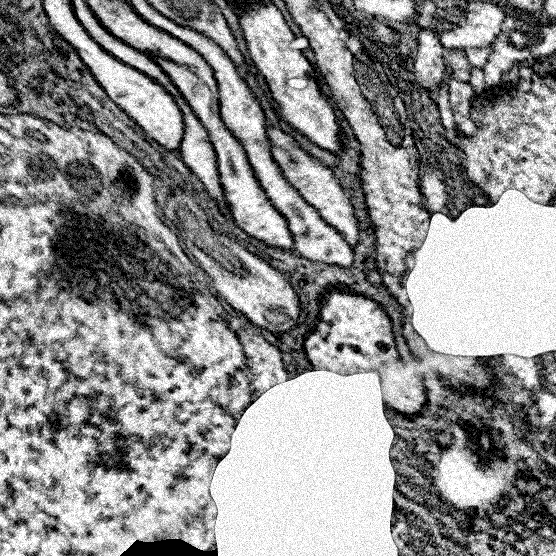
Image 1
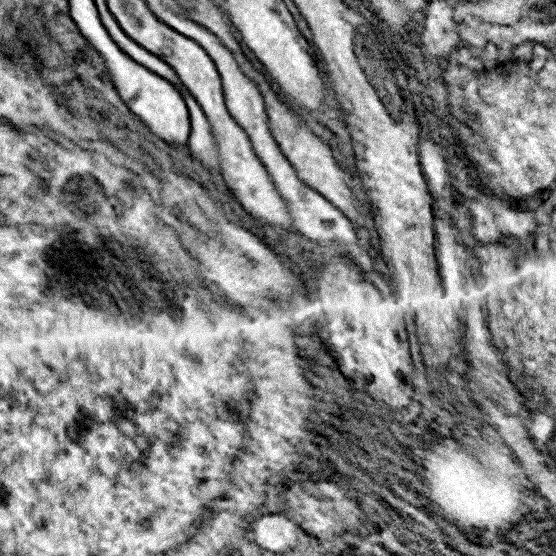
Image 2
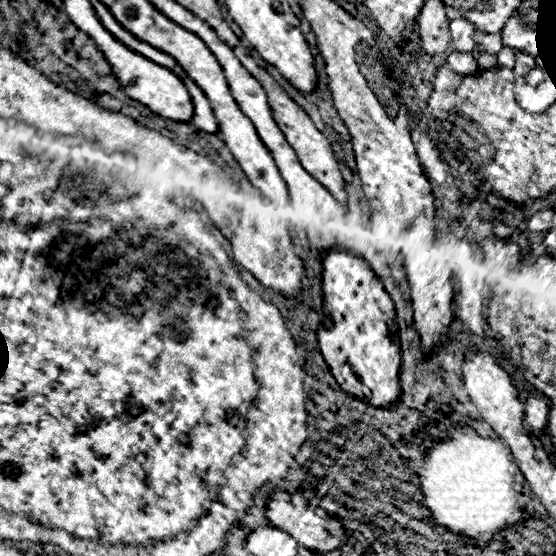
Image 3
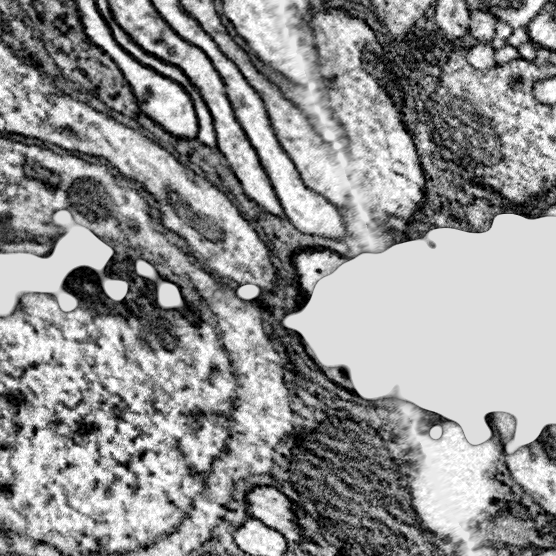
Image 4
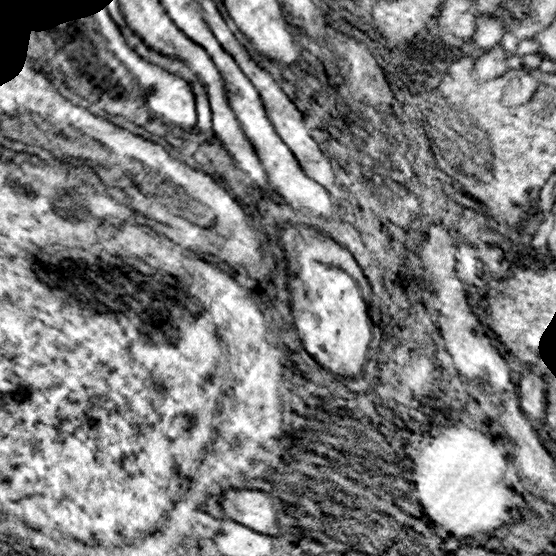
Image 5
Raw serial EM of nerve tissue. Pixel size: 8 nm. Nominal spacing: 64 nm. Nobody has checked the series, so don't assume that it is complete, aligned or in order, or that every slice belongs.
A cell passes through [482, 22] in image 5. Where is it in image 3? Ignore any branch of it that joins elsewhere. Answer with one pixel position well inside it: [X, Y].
[462, 34]

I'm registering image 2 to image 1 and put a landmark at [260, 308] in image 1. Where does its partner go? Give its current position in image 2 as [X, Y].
[257, 296]

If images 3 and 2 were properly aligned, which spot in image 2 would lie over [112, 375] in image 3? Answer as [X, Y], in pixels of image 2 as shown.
[101, 365]

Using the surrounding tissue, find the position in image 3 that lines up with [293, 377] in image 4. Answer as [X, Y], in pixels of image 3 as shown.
[305, 377]

